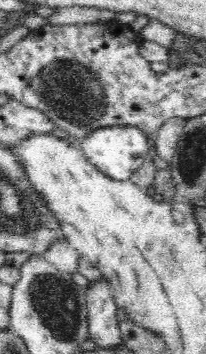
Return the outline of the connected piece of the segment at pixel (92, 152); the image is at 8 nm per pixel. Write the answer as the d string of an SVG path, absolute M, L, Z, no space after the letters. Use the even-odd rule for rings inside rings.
M135 126L99 127L81 139L78 146L82 149L89 163L110 179L125 181L131 179L135 171L149 158L147 136Z

